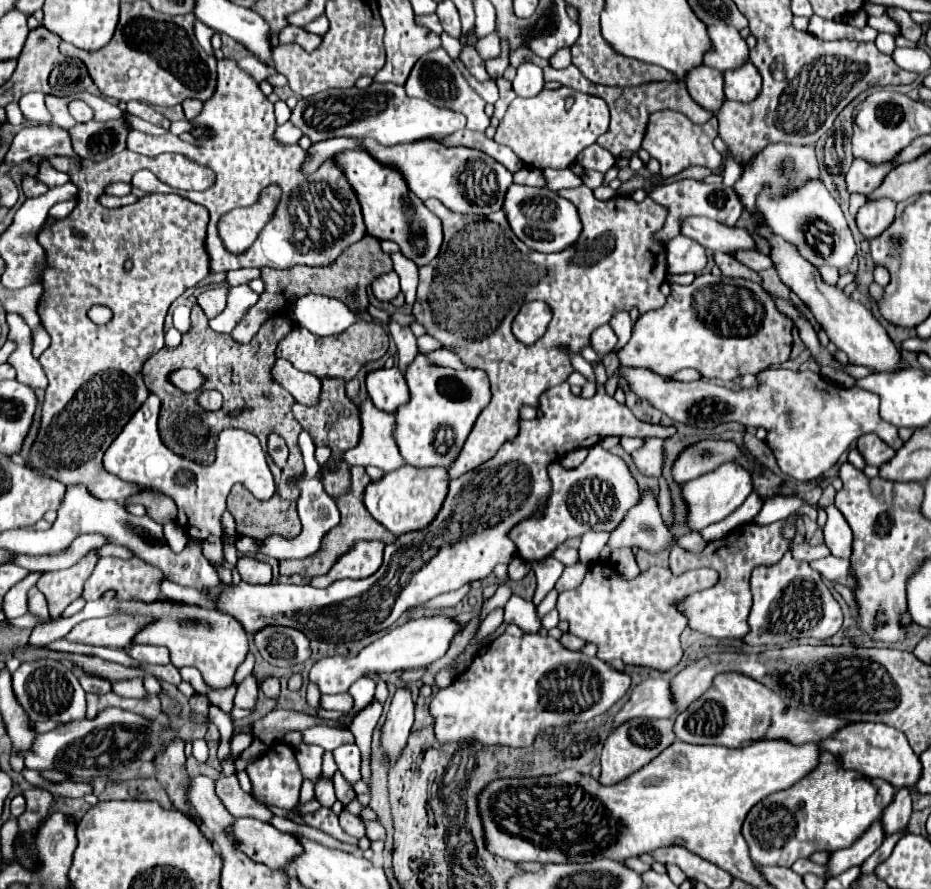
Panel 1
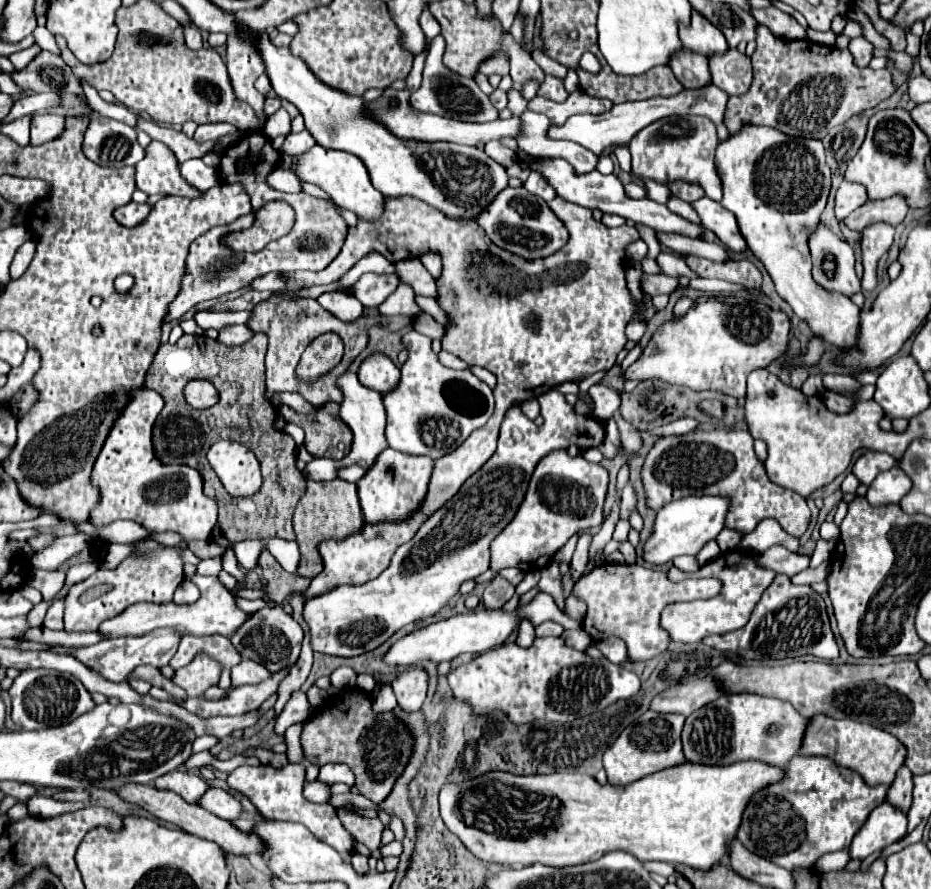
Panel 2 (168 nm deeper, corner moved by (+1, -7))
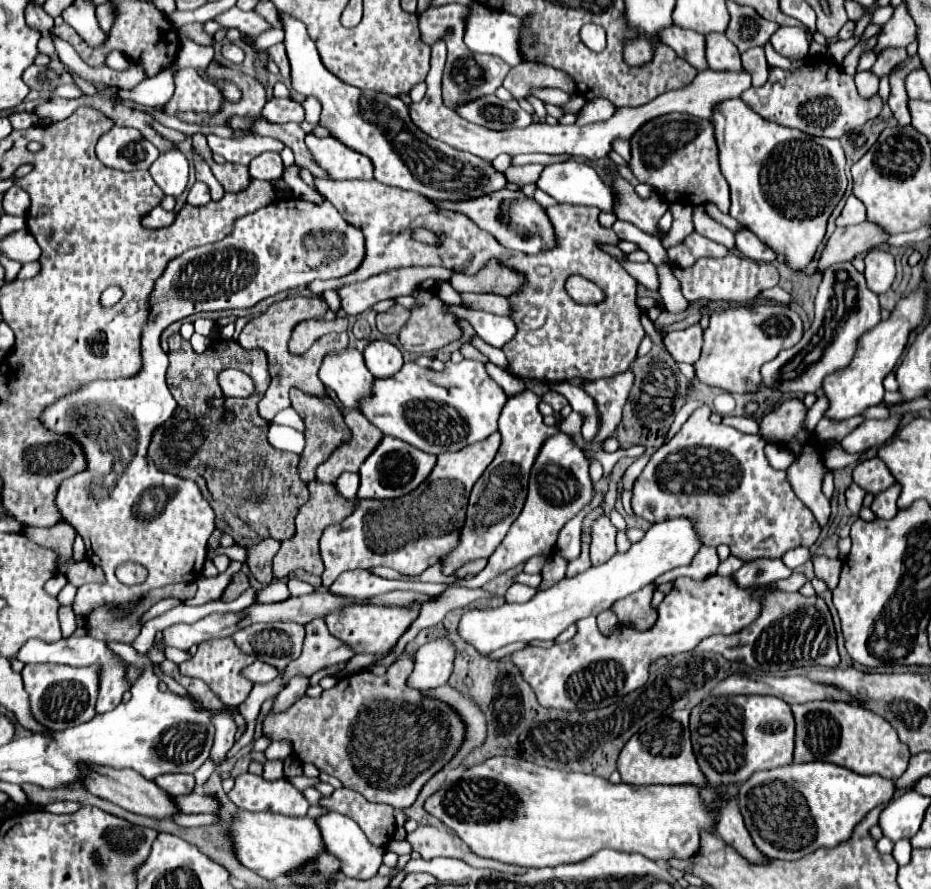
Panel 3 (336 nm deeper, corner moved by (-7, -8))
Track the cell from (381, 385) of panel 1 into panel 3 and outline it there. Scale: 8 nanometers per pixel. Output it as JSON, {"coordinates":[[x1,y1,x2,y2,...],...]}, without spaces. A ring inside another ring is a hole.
{"coordinates":[[371,340,363,350,363,358,375,378,389,378,403,366,403,356,399,348,387,340]]}

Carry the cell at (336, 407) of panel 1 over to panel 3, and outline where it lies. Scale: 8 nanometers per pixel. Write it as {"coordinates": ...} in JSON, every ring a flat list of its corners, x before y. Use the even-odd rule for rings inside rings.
{"coordinates":[[293,388,291,390,291,404,293,404,295,412,301,416,303,424,305,424,305,432,303,432,305,450,301,452,301,460,299,460,297,470,299,470,299,478,305,484,309,484,311,480,315,480,315,468,321,462,325,462,333,454,333,450,339,444,343,444,343,440,347,440,349,430,347,430,347,426,343,422,343,416,341,416,339,408,327,396,311,396,311,394,305,394,305,392]]}

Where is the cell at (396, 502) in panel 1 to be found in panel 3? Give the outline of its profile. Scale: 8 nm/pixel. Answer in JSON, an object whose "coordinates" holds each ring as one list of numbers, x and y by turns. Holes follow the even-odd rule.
{"coordinates":[[383,436,377,448,367,456,367,460,359,468,361,486,357,496,359,498,397,498,397,496,409,494,411,490,415,490,415,486,419,486,427,478,435,462,437,462,437,456,425,454,399,438]]}

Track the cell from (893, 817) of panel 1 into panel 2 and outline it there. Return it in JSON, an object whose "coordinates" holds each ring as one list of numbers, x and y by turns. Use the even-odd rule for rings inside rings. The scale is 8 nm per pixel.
{"coordinates":[[903,767,899,771,899,777,895,777,895,781,887,793,887,803,891,803,893,807,897,807,903,813,907,813,911,807,911,791,913,791,911,777,913,777,913,773,907,767]]}

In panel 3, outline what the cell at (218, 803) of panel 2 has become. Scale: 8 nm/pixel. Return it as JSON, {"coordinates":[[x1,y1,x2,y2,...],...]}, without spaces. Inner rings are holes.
{"coordinates":[[185,794,185,796,173,796,173,804,177,810,185,812,185,814,203,814,203,812,217,812,219,804,213,796,205,796,205,794]]}

